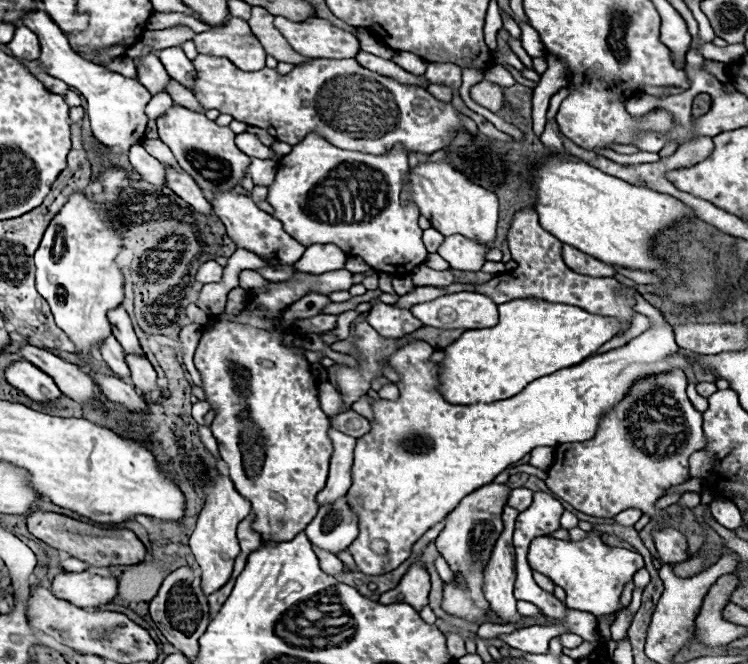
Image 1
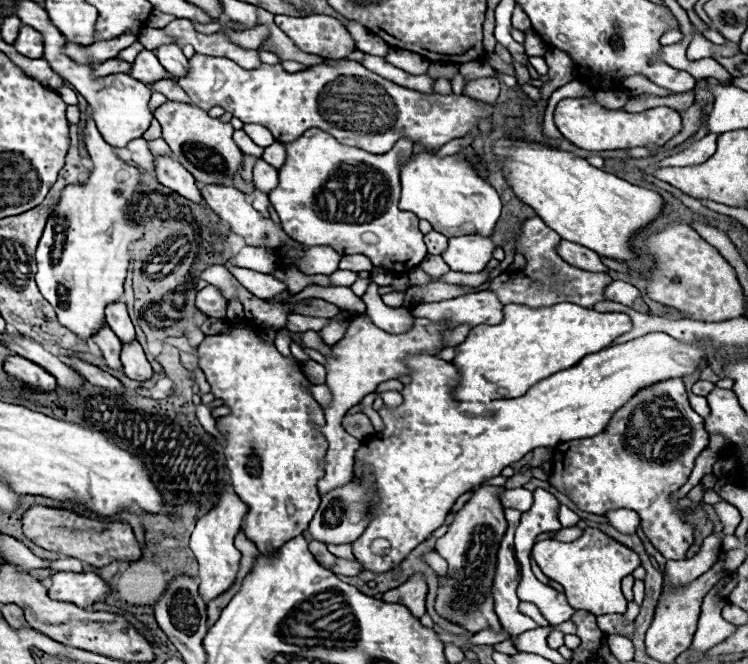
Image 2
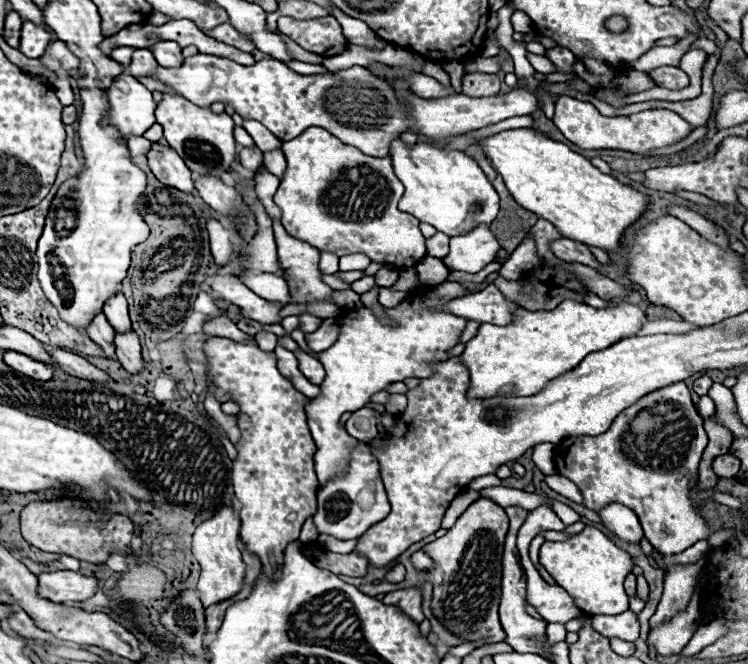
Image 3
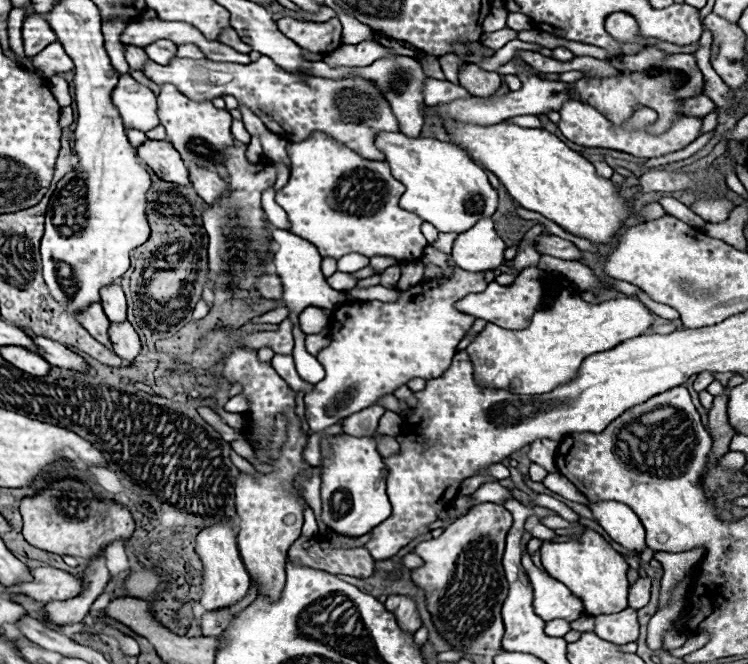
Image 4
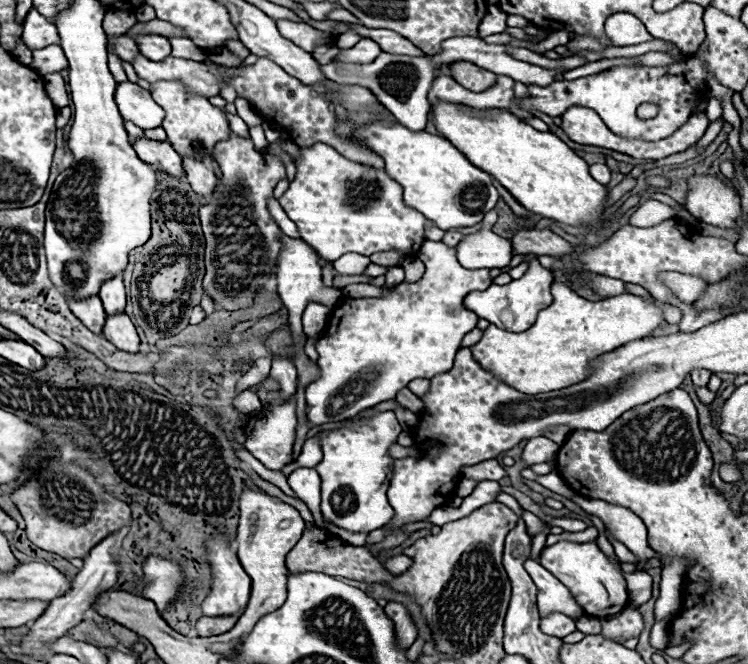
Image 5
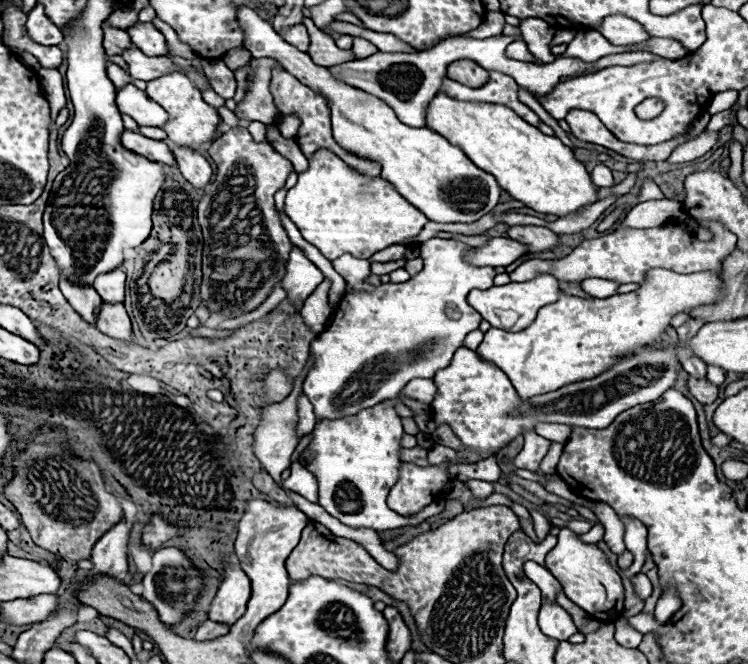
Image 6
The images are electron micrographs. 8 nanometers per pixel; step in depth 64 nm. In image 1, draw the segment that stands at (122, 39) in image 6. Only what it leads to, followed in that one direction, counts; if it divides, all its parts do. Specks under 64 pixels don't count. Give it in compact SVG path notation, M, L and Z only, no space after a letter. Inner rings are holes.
M146 54L146 56L140 58L140 66L136 68L136 74L138 74L138 80L140 80L152 94L164 92L164 86L166 86L166 82L170 80L170 76L166 74L162 62L160 62L158 56L154 56L154 54Z

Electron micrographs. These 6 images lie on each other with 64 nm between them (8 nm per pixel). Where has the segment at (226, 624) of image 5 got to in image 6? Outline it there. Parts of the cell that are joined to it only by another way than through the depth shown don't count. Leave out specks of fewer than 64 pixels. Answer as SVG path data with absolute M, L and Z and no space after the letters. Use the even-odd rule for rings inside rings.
M206 620L198 626L198 632L196 632L196 640L198 642L206 642L206 640L212 640L212 638L220 638L220 634L228 634L228 626L226 624L220 624L220 622L212 622L212 620Z

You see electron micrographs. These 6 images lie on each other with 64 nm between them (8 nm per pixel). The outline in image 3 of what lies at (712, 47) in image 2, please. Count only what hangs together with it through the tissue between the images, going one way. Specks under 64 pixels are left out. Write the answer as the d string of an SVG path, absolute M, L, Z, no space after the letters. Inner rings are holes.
M690 50L680 58L680 68L690 76L690 88L686 90L670 90L670 94L648 94L644 100L690 100L700 96L702 92L702 64L706 62L708 54L704 50Z

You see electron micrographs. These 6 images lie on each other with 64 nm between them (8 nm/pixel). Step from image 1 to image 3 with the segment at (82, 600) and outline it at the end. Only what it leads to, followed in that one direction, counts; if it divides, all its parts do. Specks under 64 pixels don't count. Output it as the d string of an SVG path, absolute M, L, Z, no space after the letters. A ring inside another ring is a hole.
M52 570L38 576L38 594L50 602L82 602L92 598L100 588L94 576L82 576L72 570Z

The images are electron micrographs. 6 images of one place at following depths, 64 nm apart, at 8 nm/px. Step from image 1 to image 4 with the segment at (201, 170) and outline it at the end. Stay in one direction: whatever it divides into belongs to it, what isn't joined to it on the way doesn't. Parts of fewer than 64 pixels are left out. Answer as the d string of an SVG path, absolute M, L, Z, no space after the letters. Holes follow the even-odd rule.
M162 84L158 94L160 124L166 128L166 140L180 152L184 162L194 162L208 168L210 164L222 164L224 158L214 158L222 148L232 146L234 138L230 132L232 116L226 110L218 110L212 102L194 102L186 98L176 86Z

